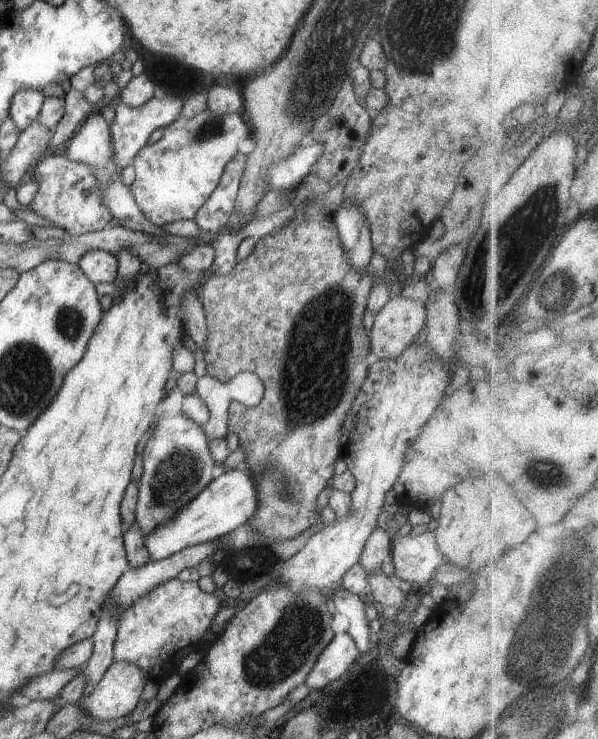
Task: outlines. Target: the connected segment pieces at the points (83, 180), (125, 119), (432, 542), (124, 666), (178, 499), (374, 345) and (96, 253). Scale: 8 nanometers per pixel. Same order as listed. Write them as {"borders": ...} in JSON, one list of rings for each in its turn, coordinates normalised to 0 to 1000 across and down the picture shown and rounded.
{"borders":[[[[80,207],[65,215],[45,242],[57,240],[64,246],[62,258],[47,280],[60,291],[77,295],[85,306],[107,309],[110,317],[129,321],[189,302],[184,283],[169,267],[166,244],[145,222],[115,215],[110,207]]],[[[263,127],[247,135],[247,138],[224,146],[197,135],[192,139],[191,162],[182,171],[189,195],[189,215],[194,225],[206,230],[209,225],[214,225],[226,215],[231,204],[249,192],[251,183],[258,176],[288,168],[299,158],[306,138],[306,133],[283,130],[271,134]]],[[[717,720],[656,731],[656,779],[694,794],[716,789],[729,767],[749,760],[734,746],[731,720]]],[[[191,894],[174,911],[172,919],[161,927],[161,931],[145,943],[139,942],[132,953],[147,969],[169,976],[214,972],[232,951],[237,932],[246,923],[242,909],[227,897],[221,894]]],[[[306,560],[264,571],[236,614],[239,640],[232,648],[226,705],[241,725],[286,702],[355,650],[355,633],[361,625],[355,620],[349,598],[339,579]]],[[[661,401],[625,425],[617,453],[620,476],[634,486],[667,483],[682,467],[696,463],[712,432],[711,410]]],[[[149,338],[127,357],[159,386],[171,382],[191,383],[197,373],[196,346],[176,338]]]]}

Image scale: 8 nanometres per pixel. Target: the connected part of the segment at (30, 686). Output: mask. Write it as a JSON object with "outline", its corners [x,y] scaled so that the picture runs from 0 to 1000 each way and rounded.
{"outline":[[[140,901],[130,905],[117,905],[112,908],[80,908],[79,911],[70,911],[65,916],[55,917],[52,922],[47,922],[43,926],[38,926],[32,931],[33,939],[43,942],[43,945],[50,945],[52,949],[62,947],[84,947],[92,946],[100,935],[127,915],[129,909],[137,905]]]}

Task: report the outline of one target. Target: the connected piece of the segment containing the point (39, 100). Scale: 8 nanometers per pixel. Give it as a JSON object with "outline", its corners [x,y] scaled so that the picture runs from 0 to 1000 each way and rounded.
{"outline":[[[40,118],[25,124],[17,139],[15,156],[28,168],[33,179],[50,171],[62,160],[75,134],[69,122]]]}

